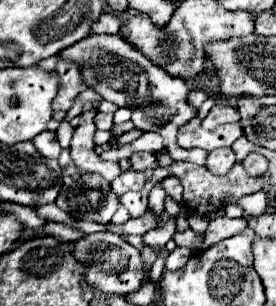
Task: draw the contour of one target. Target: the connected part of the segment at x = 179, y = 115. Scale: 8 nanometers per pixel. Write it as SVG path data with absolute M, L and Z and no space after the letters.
M90 35L76 45L70 45L64 49L62 59L76 61L82 69L82 77L88 83L88 87L96 89L104 99L130 107L130 109L144 109L146 113L136 113L136 129L140 131L156 131L164 137L164 147L168 149L170 157L174 161L192 161L192 163L204 163L206 153L202 151L186 151L176 145L176 133L178 127L188 123L196 117L198 109L188 103L188 85L180 77L172 77L170 73L164 73L164 69L142 53L138 53L128 41L124 41L120 35Z

